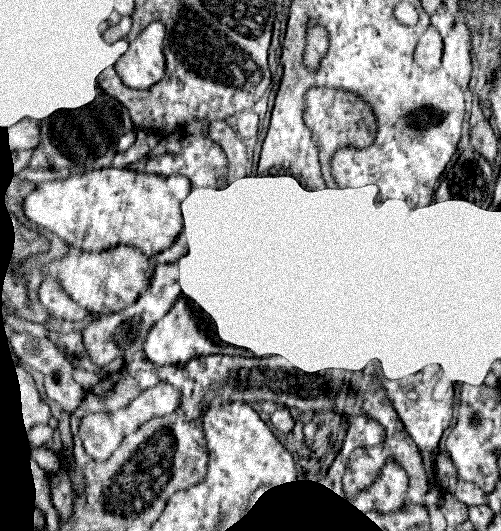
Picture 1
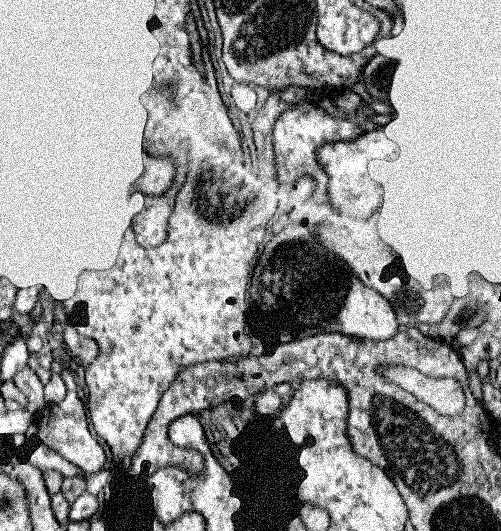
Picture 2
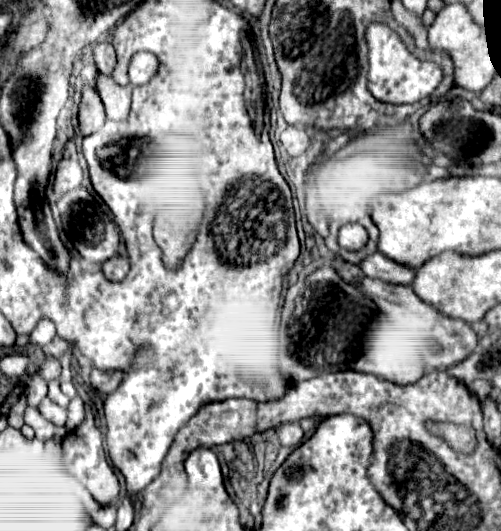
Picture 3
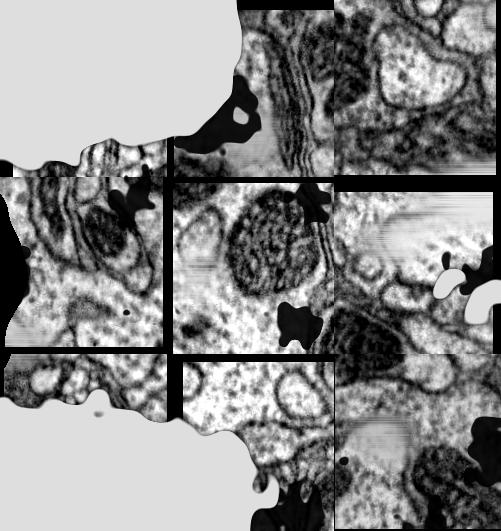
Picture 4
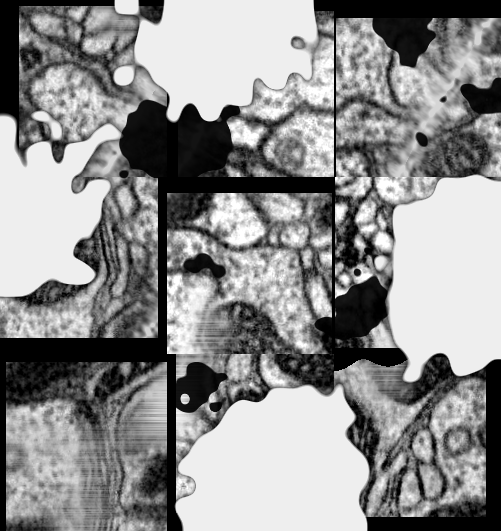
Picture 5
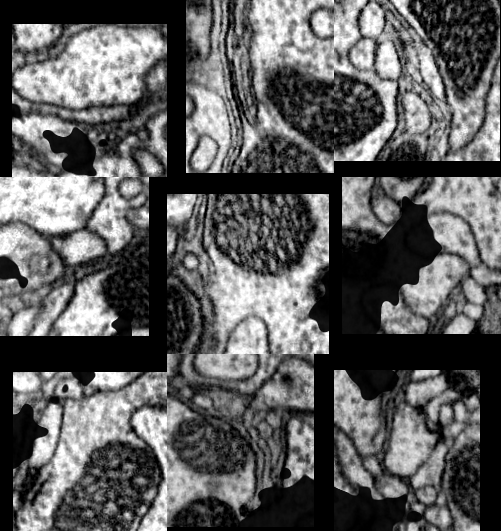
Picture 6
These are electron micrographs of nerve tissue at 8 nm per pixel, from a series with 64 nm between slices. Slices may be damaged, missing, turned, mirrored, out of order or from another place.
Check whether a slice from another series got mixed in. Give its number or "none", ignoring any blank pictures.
none

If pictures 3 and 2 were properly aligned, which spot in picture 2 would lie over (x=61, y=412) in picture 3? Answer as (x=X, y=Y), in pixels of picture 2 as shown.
(x=43, y=386)

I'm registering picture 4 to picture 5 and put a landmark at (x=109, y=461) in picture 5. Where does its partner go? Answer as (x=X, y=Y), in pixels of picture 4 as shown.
(x=302, y=84)

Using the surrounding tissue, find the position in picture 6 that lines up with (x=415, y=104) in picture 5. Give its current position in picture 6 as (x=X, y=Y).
(x=239, y=370)

